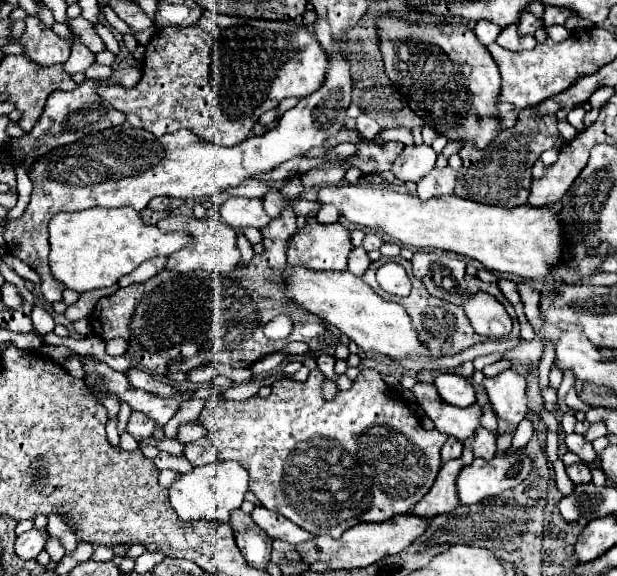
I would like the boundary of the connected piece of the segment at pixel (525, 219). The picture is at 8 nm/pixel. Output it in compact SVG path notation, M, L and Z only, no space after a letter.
M355 184L347 186L321 186L315 200L323 204L333 204L339 210L339 216L343 216L347 222L357 224L361 228L369 228L375 232L383 232L387 238L399 242L401 246L409 248L439 248L439 250L449 250L457 252L461 256L479 260L485 268L497 270L497 272L509 272L525 280L539 280L545 278L553 264L561 260L563 252L563 240L561 240L561 222L557 214L553 214L549 208L527 208L527 206L517 206L513 210L497 208L497 206L485 206L467 198L459 196L443 196L443 198L433 198L427 202L421 202L419 196L415 194L399 194L393 190L383 190L383 188L363 188Z

